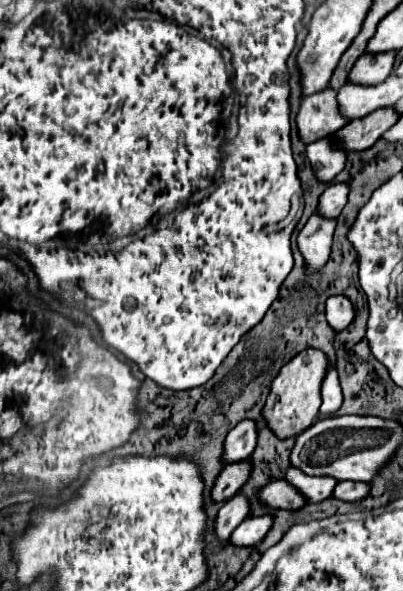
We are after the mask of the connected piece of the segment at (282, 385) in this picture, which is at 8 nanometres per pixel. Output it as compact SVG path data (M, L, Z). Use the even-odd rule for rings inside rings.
M306 348L300 354L296 354L288 364L282 366L280 374L274 378L274 382L270 386L270 394L262 408L262 416L276 438L280 438L280 440L294 438L316 422L318 408L322 402L320 386L322 386L326 368L328 368L328 358L318 348Z

